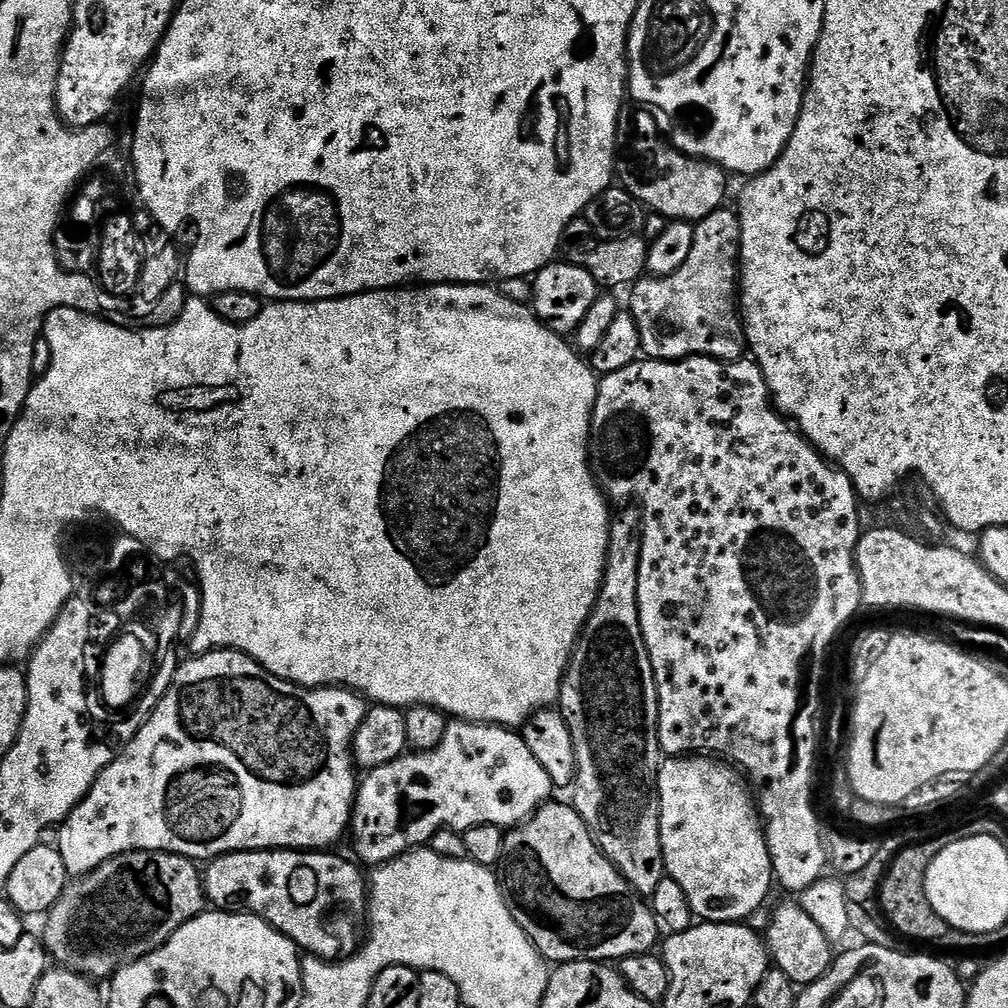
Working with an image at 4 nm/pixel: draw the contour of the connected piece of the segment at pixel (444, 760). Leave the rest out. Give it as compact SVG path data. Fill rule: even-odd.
M456 720L449 723L446 734L442 742L429 752L413 751L411 754L400 756L394 762L386 762L386 766L378 766L367 773L368 776L359 781L356 790L356 803L352 805L352 823L350 825L350 840L356 843L356 852L371 866L379 866L388 863L389 860L396 859L397 856L405 855L417 848L423 848L431 841L436 832L444 829L451 829L457 833L466 833L474 826L486 826L493 824L505 830L514 828L518 824L523 824L528 817L534 815L543 804L549 803L551 792L554 792L554 785L550 782L550 774L542 770L542 765L538 763L538 758L530 754L530 746L526 746L523 735L519 731L502 728L499 724L475 724L469 720Z

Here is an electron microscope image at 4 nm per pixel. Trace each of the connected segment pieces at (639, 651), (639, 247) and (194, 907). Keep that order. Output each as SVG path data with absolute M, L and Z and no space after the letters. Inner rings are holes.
M624 506L620 513L611 517L608 525L608 553L600 593L596 599L594 610L590 618L584 623L580 631L580 639L572 651L572 659L568 661L568 668L564 672L564 681L560 687L558 711L564 717L566 726L570 726L570 738L574 738L574 758L576 759L576 783L570 789L571 803L578 815L586 822L586 826L596 837L596 844L610 858L610 862L626 878L626 882L641 896L651 897L654 886L666 878L664 870L664 855L662 854L662 830L660 829L660 795L658 794L658 774L662 763L660 739L658 738L658 690L654 678L654 666L650 662L650 654L646 650L646 642L642 638L642 626L638 614L638 566L642 558L642 538L644 537L644 512L639 506Z
M577 218L570 222L570 226L566 226L566 230L560 239L559 255L563 257L567 263L578 266L582 270L586 270L594 279L597 285L606 287L608 290L616 290L612 288L620 288L631 286L641 279L648 272L648 246L649 241L640 234L612 234L612 237L607 240L604 236L599 236L598 233L592 232L590 225L584 221L584 218Z
M127 852L110 858L102 866L69 883L56 905L46 914L42 939L49 957L59 967L96 982L107 981L127 964L158 950L182 925L200 915L205 908L204 877L197 861L186 856L173 856L170 852Z

